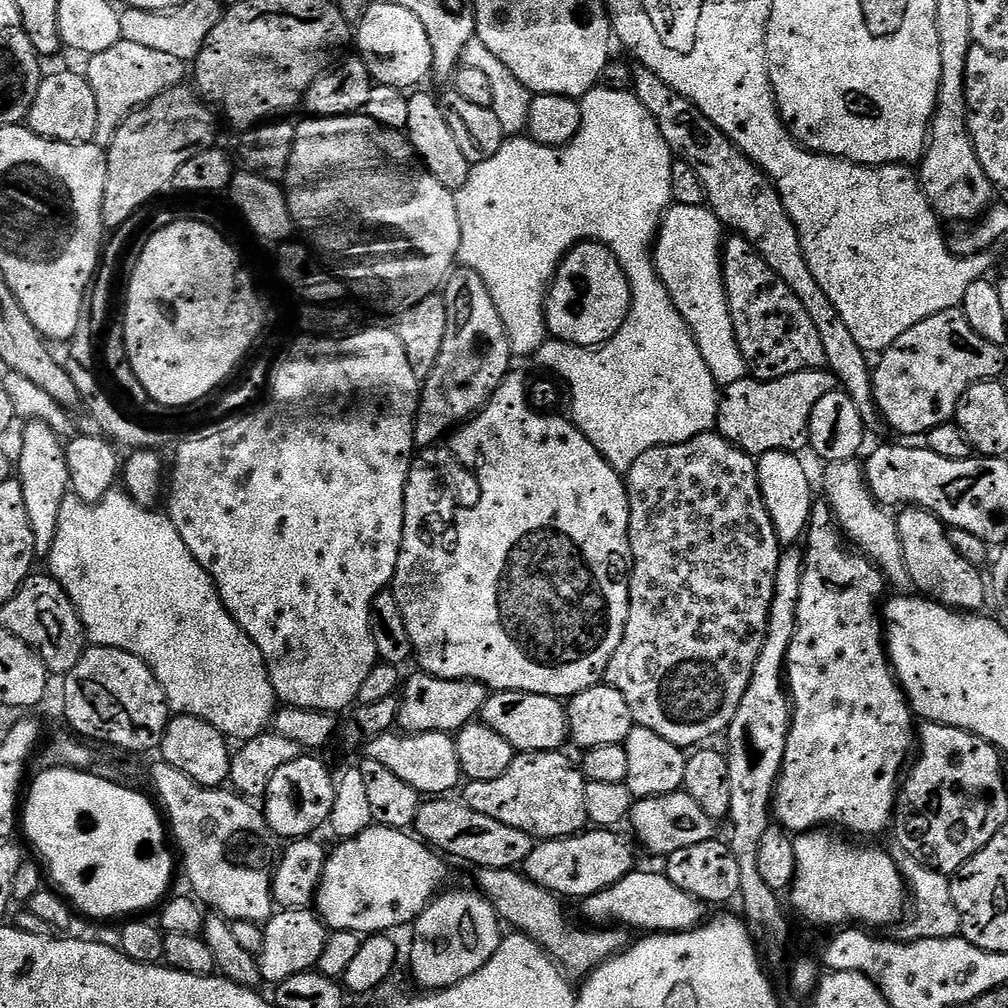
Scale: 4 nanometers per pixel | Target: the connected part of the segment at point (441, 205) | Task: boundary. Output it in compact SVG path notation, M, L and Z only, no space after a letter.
M363 114L304 118L304 121L299 121L296 124L294 154L290 154L290 166L286 177L286 195L293 221L299 227L301 224L308 232L316 232L321 246L326 251L332 252L333 258L338 263L344 264L347 260L357 260L357 264L352 264L348 268L349 278L357 280L360 284L365 284L369 294L376 296L377 302L385 304L393 314L405 312L410 306L422 302L422 298L437 295L443 289L444 281L448 279L452 269L458 264L456 255L460 249L460 223L458 222L458 206L455 195L446 186L442 186L442 182L438 182L438 178L429 174L427 168L417 166L417 164L418 157L412 151L412 145L408 143L407 135L401 134L394 128L384 128Z

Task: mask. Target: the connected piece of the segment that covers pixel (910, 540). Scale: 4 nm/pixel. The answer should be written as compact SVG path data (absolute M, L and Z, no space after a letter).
M915 506L905 507L901 512L904 513L895 517L898 538L901 539L906 570L914 580L918 593L948 608L979 613L983 609L980 607L983 606L984 599L987 601L990 596L985 573L970 566L970 562L966 562L966 558L962 558L962 554L954 550L949 529L932 512Z

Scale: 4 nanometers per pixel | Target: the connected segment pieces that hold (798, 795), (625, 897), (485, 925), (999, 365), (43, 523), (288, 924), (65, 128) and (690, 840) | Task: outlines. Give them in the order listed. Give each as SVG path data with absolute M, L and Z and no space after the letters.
M813 503L812 517L808 520L807 540L808 548L806 547L804 552L802 590L798 598L798 622L794 630L794 638L790 642L786 665L786 687L790 693L792 706L792 729L788 731L784 769L780 771L780 779L776 781L774 816L780 827L788 829L793 834L820 830L825 826L831 826L833 829L843 830L845 833L853 832L856 835L853 837L856 838L864 838L860 836L880 836L887 828L889 831L890 825L893 823L896 810L896 794L900 790L902 773L913 755L914 741L918 736L914 724L912 728L914 713L908 707L908 699L904 697L904 692L900 689L900 683L896 680L896 673L892 670L886 651L886 628L882 623L882 601L885 599L884 586L886 587L886 579L881 569L873 564L867 556L849 547L846 543L846 536L841 531L833 511L827 503Z
M633 870L618 882L614 882L614 886L593 896L583 897L583 919L592 926L623 926L628 930L637 928L637 933L640 934L689 932L705 923L706 906L698 898L694 898L694 894L678 890L678 886L674 886L674 882L670 882L670 878L663 871L640 871Z
M441 891L428 909L414 921L412 932L412 976L424 990L449 988L482 970L502 939L502 921L494 906L479 891Z
M951 308L942 314L934 314L918 326L910 326L898 342L894 342L885 352L879 353L872 368L874 398L883 423L889 424L896 432L920 432L926 434L943 424L953 423L958 402L970 386L983 380L1000 380L1006 371L1005 349L987 341L967 322L960 308Z
M29 420L23 425L24 433L20 436L20 461L14 464L14 472L22 486L22 499L26 501L26 514L30 517L30 530L34 530L34 546L37 557L47 558L52 553L54 538L58 530L58 513L62 510L62 502L70 494L70 470L66 466L64 453L65 441L44 421Z
M285 908L273 911L272 917L264 921L262 950L258 953L258 970L264 984L275 986L294 978L294 974L313 971L326 950L330 929L312 908Z
M56 72L45 75L38 86L34 106L30 106L27 127L34 134L47 140L57 140L63 144L90 144L95 141L98 130L98 102L90 86L87 75L76 72Z
M682 790L636 800L632 806L631 824L636 831L635 839L639 847L660 858L666 858L674 854L674 850L682 850L685 846L694 846L697 842L713 839L718 828L717 821L712 820L710 814L706 814L706 810L702 810L702 806L698 806L698 802L694 802L694 798L690 798L690 794Z

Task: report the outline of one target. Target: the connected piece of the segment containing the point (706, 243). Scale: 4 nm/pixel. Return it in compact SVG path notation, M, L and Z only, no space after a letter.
M673 203L664 213L652 249L658 278L662 278L662 286L666 286L678 314L682 314L686 326L690 326L690 334L694 334L694 342L698 342L698 350L702 350L706 367L721 389L750 376L746 358L742 358L742 346L738 346L734 334L734 318L730 318L722 259L725 239L726 229L711 208Z

